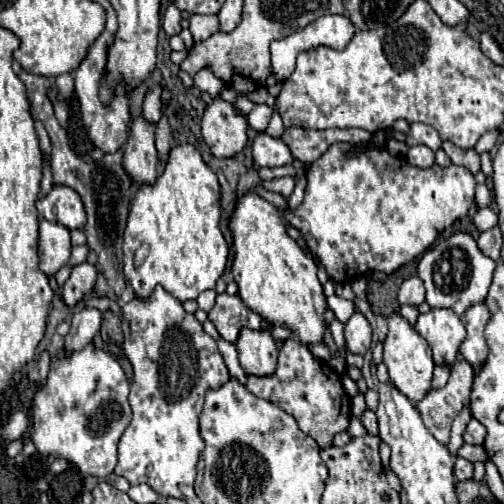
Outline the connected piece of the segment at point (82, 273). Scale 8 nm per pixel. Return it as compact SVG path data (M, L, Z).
M88 262L72 268L70 278L62 286L62 300L66 302L68 308L74 308L94 288L96 274L98 274L96 268Z

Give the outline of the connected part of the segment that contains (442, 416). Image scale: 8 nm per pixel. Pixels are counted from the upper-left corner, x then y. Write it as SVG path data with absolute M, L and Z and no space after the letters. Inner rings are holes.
M458 360L452 366L448 384L440 390L430 390L420 402L416 402L416 410L438 442L448 444L452 420L462 412L464 406L468 406L472 380L472 366L466 360Z

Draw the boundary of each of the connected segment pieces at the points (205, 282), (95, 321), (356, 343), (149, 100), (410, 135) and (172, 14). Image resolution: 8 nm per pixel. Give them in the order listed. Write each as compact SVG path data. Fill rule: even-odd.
M178 144L170 150L168 160L164 164L162 174L152 184L140 184L134 196L128 226L124 232L124 274L128 284L134 288L136 296L148 298L156 284L162 284L166 292L176 292L180 302L196 300L200 292L214 288L216 280L222 276L226 258L228 258L228 244L220 230L222 220L222 204L220 204L220 182L216 174L208 168L202 160L200 152L192 144ZM142 244L150 244L150 254L140 266L134 266L134 252Z
M84 308L80 312L74 312L70 320L70 332L64 336L62 348L66 354L78 352L84 346L92 344L92 338L98 334L102 322L102 312L96 308Z
M354 312L352 318L346 322L344 326L344 336L346 336L346 344L348 350L354 354L366 354L372 342L372 328L368 324L368 320L364 318L364 314Z
M152 84L150 90L146 92L144 106L142 106L146 120L152 120L152 122L158 122L160 120L160 116L162 116L162 110L160 110L162 108L160 106L160 92L162 92L162 86L160 84Z
M414 122L414 124L410 124L410 130L406 132L406 144L408 146L426 144L428 148L432 148L436 152L442 146L442 138L432 126L422 124L422 122Z
M170 4L162 18L162 27L166 34L171 37L171 33L175 33L175 31L181 31L182 27L179 24L182 20L181 12L174 6L174 4Z

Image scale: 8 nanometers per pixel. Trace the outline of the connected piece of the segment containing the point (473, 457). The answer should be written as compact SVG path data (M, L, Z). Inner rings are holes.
M464 444L460 448L460 456L470 460L470 462L486 462L488 460L486 450L482 446L472 446L472 444Z

